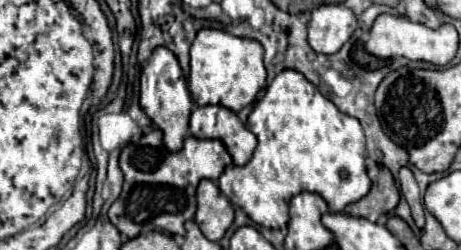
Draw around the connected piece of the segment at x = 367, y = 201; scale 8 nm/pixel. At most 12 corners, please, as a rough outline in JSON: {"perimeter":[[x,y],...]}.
{"perimeter":[[369,165],[371,191],[345,213],[377,221],[399,203],[391,171]]}

